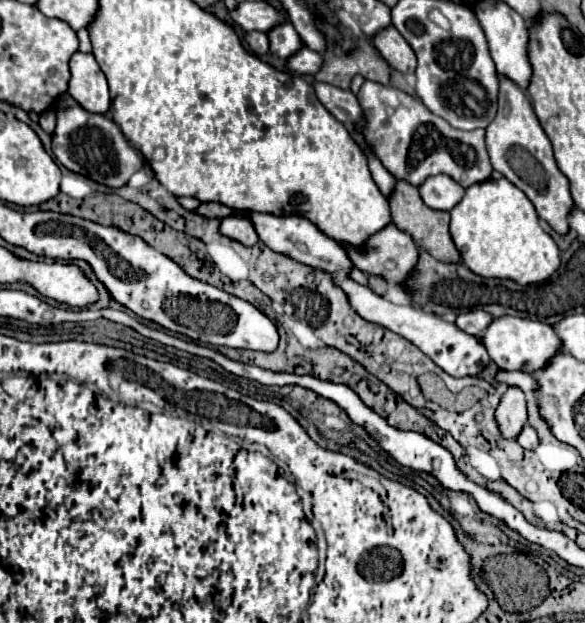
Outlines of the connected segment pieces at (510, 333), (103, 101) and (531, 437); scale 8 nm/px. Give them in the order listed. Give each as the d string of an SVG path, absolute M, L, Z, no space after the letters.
M499 317L495 319L485 335L483 345L489 353L489 357L503 369L503 371L525 371L525 373L537 373L539 369L545 369L551 361L551 357L559 355L563 351L563 343L553 331L551 325L531 319L519 319L519 317Z
M73 53L69 59L71 79L67 93L89 113L105 113L111 105L109 87L93 53Z
M525 425L525 427L521 429L519 437L517 437L517 443L519 443L521 447L525 447L525 449L535 449L537 443L539 443L535 429L533 429L531 425Z

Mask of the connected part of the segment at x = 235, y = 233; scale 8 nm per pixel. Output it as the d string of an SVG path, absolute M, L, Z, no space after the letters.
M233 213L231 217L225 217L221 221L219 229L225 237L231 237L243 245L255 245L259 241L259 235L255 233L255 227L251 225L251 219L247 215Z

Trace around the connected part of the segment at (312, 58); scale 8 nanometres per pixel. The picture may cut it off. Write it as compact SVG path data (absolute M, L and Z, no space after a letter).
M303 47L299 53L295 53L293 57L287 59L287 65L293 73L297 75L315 75L321 67L323 67L323 57L317 51L311 51L307 47Z

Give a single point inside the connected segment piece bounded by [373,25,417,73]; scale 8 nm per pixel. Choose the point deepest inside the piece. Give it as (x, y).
(394, 49)

